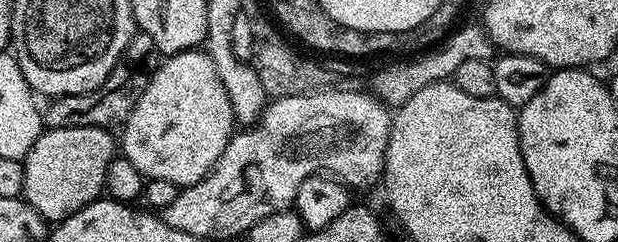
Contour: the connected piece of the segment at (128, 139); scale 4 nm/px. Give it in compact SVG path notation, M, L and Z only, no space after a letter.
M189 50L167 57L148 79L146 90L142 90L142 98L138 98L134 110L124 121L122 131L122 154L130 162L134 162L134 166L138 166L145 178L162 178L165 182L174 182L181 186L197 184L199 180L203 180L222 159L228 141L234 135L230 98L208 53L203 50Z

